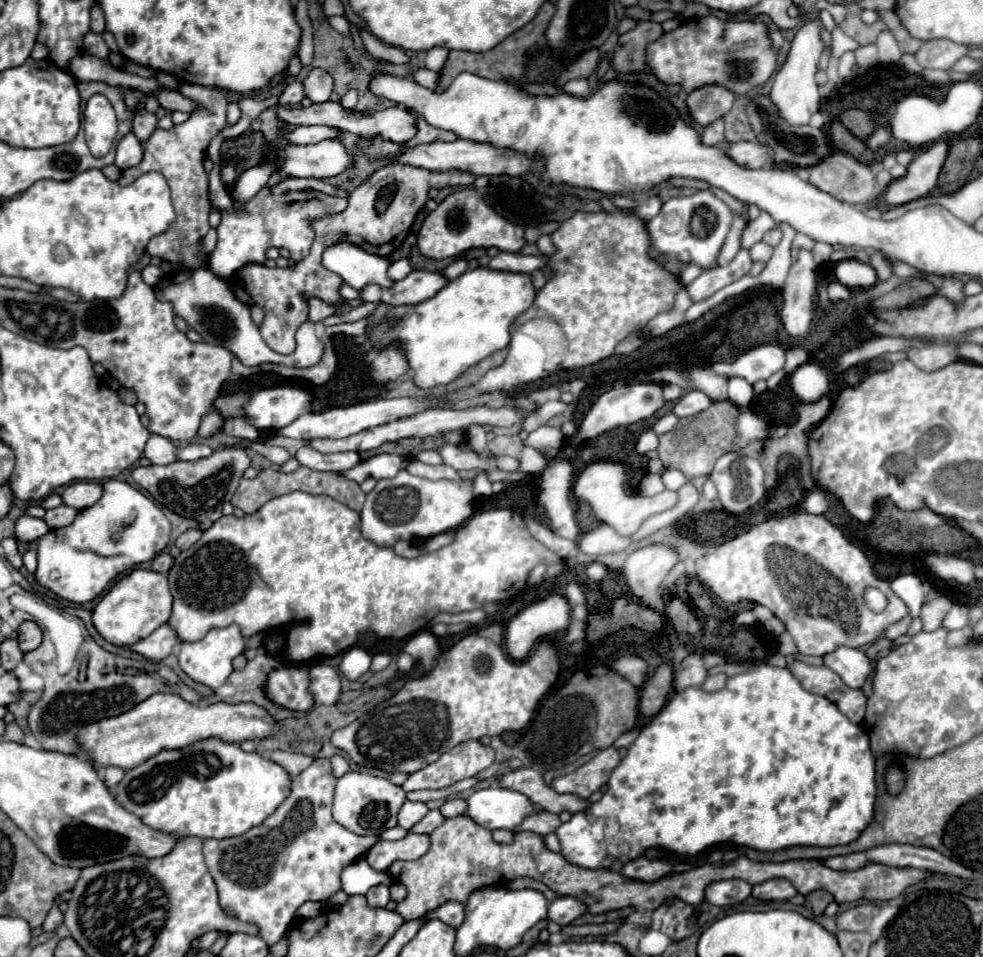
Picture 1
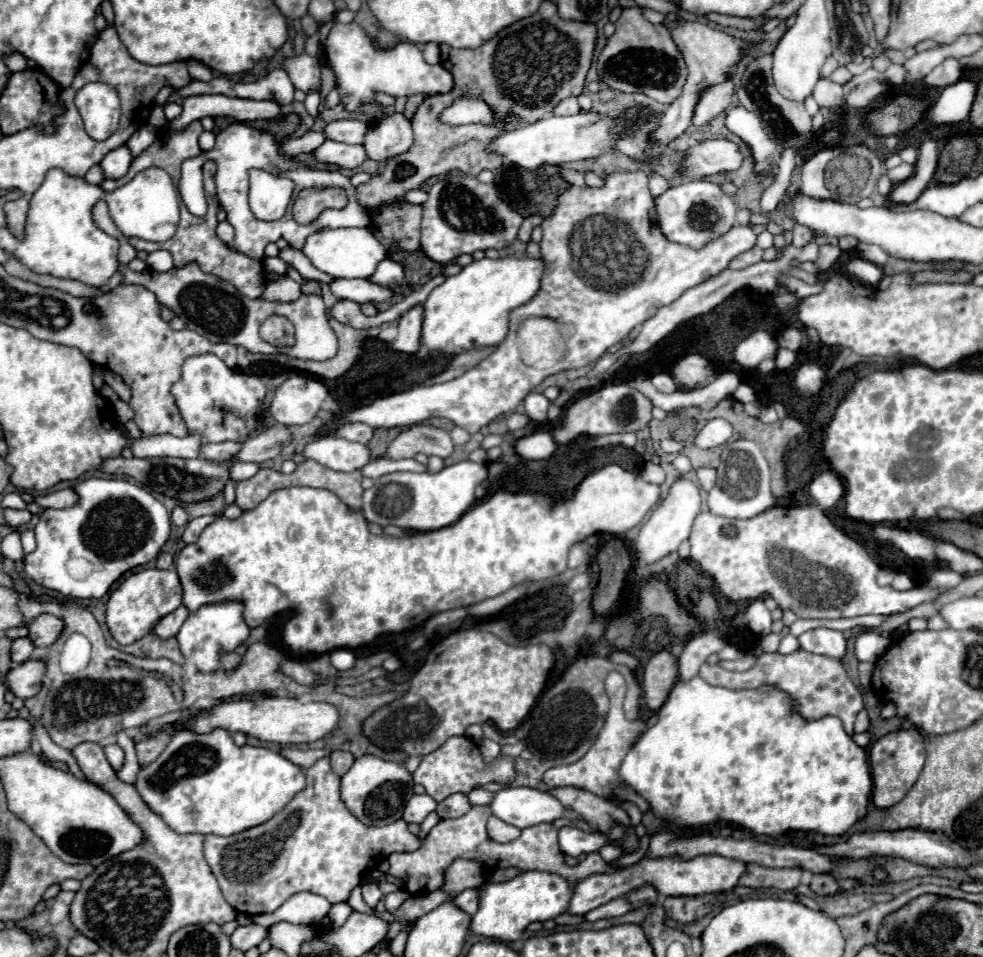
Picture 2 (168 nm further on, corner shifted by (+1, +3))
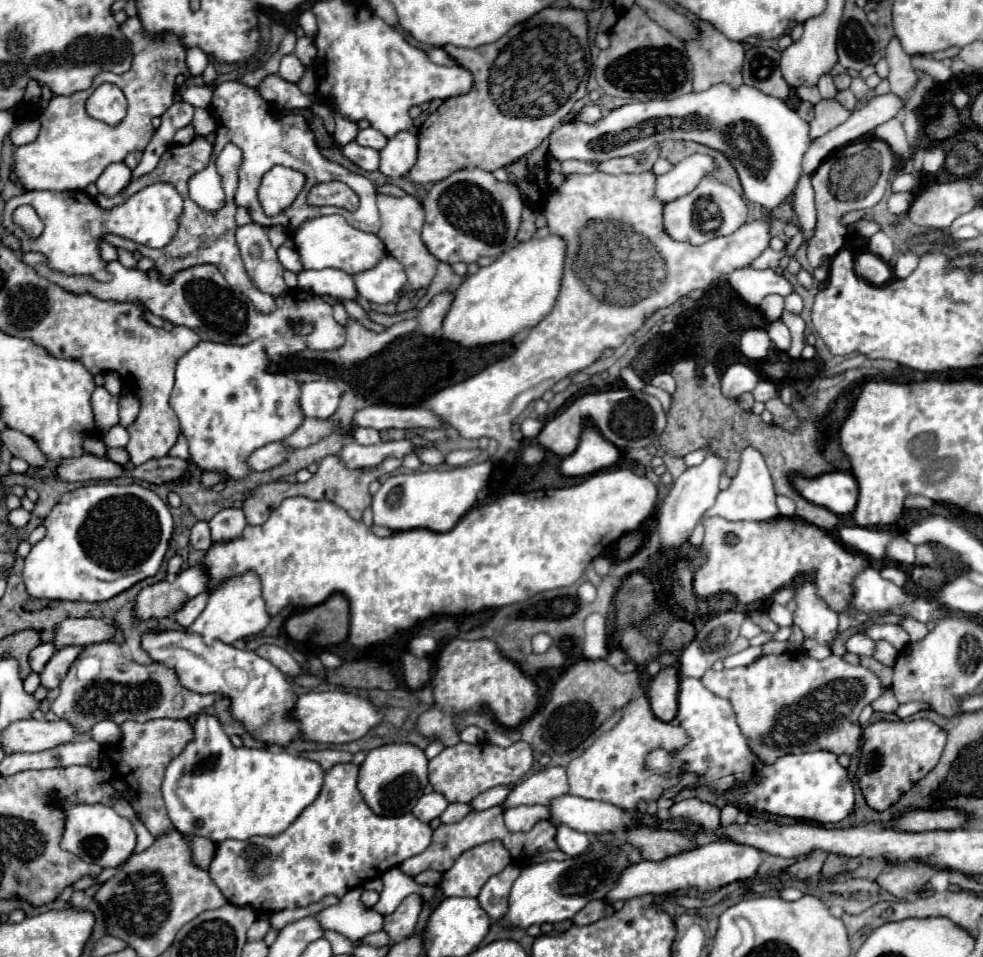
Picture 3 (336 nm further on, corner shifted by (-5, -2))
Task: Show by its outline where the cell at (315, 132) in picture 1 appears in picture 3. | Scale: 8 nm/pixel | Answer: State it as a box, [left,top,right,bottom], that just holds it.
[356,128,388,150]

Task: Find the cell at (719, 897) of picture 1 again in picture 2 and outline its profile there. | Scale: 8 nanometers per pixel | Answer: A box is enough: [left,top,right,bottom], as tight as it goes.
[568,855,746,915]

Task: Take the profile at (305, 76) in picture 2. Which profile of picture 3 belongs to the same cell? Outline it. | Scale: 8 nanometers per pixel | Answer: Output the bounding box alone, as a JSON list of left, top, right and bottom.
[278,54,306,82]

